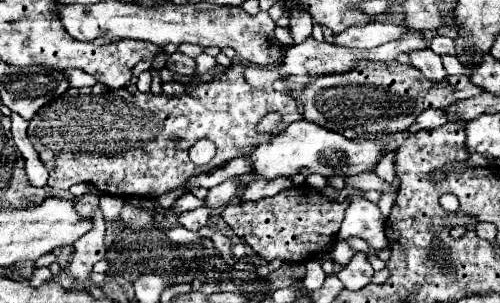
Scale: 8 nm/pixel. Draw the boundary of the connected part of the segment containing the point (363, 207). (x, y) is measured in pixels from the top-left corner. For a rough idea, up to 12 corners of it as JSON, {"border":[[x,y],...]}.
{"border":[[350,196],[340,240],[364,238],[374,250],[388,246],[376,204]]}

